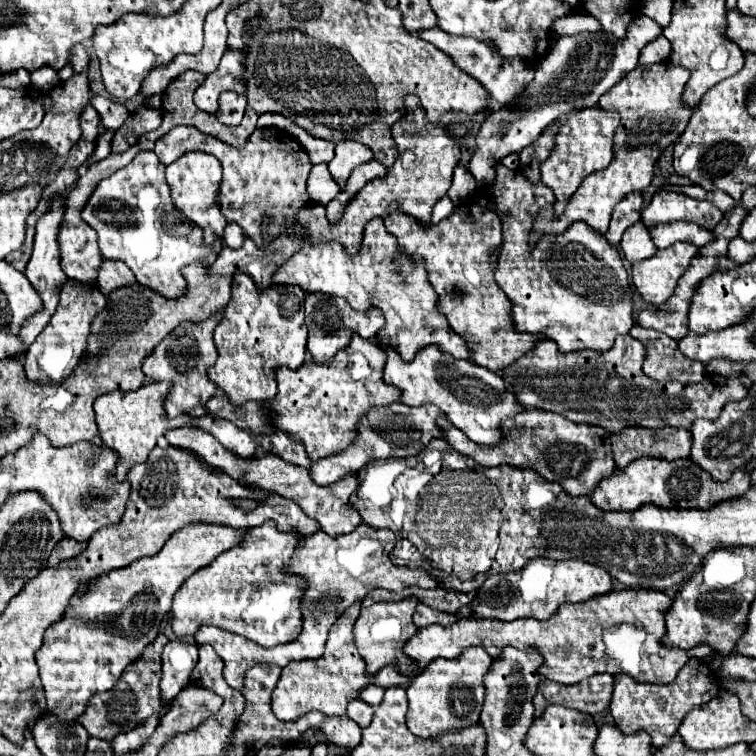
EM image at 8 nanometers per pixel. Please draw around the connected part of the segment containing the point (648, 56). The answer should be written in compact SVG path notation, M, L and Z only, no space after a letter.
M659 37L655 41L651 41L651 45L643 47L643 53L639 57L641 65L653 65L653 63L661 63L669 57L671 53L671 43L665 37Z

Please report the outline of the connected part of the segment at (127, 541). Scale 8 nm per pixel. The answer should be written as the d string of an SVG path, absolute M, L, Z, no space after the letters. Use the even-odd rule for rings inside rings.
M155 447L149 453L147 461L143 465L135 465L135 469L131 469L127 477L131 483L131 495L121 523L115 527L99 529L87 545L87 583L95 581L103 573L127 567L141 557L159 553L165 541L185 523L207 521L207 523L231 525L237 529L239 527L251 529L263 525L269 519L275 519L279 531L297 529L305 537L319 531L317 521L307 517L297 503L267 491L263 491L263 495L259 497L259 489L255 493L255 489L239 485L235 479L231 479L225 473L223 475L207 473L207 469L199 465L197 457L185 449ZM231 497L243 497L243 499L259 497L263 499L263 503L255 511L245 513L231 505L229 501Z

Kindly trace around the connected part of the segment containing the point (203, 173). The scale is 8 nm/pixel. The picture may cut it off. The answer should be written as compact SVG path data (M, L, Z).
M189 151L183 153L177 161L167 165L165 169L167 185L171 189L171 199L173 205L193 223L203 227L205 231L205 245L211 245L215 239L221 239L223 229L227 225L227 219L223 217L217 197L219 197L219 187L221 187L221 161L205 151Z

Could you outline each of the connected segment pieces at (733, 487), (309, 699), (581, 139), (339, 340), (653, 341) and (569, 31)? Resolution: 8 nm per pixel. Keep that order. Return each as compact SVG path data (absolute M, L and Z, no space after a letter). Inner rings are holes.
M641 457L635 459L627 469L617 471L611 479L601 481L599 489L591 493L591 501L599 505L603 511L635 511L641 505L657 505L665 509L711 509L719 501L727 501L733 497L741 497L745 491L751 489L751 473L737 469L729 481L715 481L711 473L695 465L691 459L677 459L677 461L663 461L663 459L649 459Z
M355 603L347 609L345 617L341 615L335 621L335 625L329 631L325 653L319 659L291 661L287 667L283 667L279 683L271 695L273 713L277 719L295 721L309 711L321 711L325 715L343 715L347 709L347 703L359 697L361 687L367 687L365 661L357 653L357 647L353 641L353 625L359 609L361 609L359 603Z
M589 107L579 113L571 113L559 127L555 137L555 149L551 157L541 165L541 181L555 193L555 203L563 205L577 191L581 181L613 159L613 133L619 125L619 115L615 111L603 111L601 107Z
M311 293L305 297L305 325L309 329L309 341L307 351L311 355L311 361L325 363L329 361L337 351L345 349L353 335L361 335L363 339L375 339L377 331L385 325L385 317L379 313L379 309L371 309L371 313L359 313L347 305L347 301L323 295L323 293Z
M635 325L635 329L631 329L631 335L639 339L647 349L647 359L643 365L643 373L647 377L661 383L699 383L705 377L705 365L683 357L683 353L679 353L677 349L677 341L667 337L665 333Z
M575 13L569 17L557 19L553 29L557 31L557 35L575 35L581 31L599 31L599 23L593 21L593 17L589 13L585 13L585 15Z

